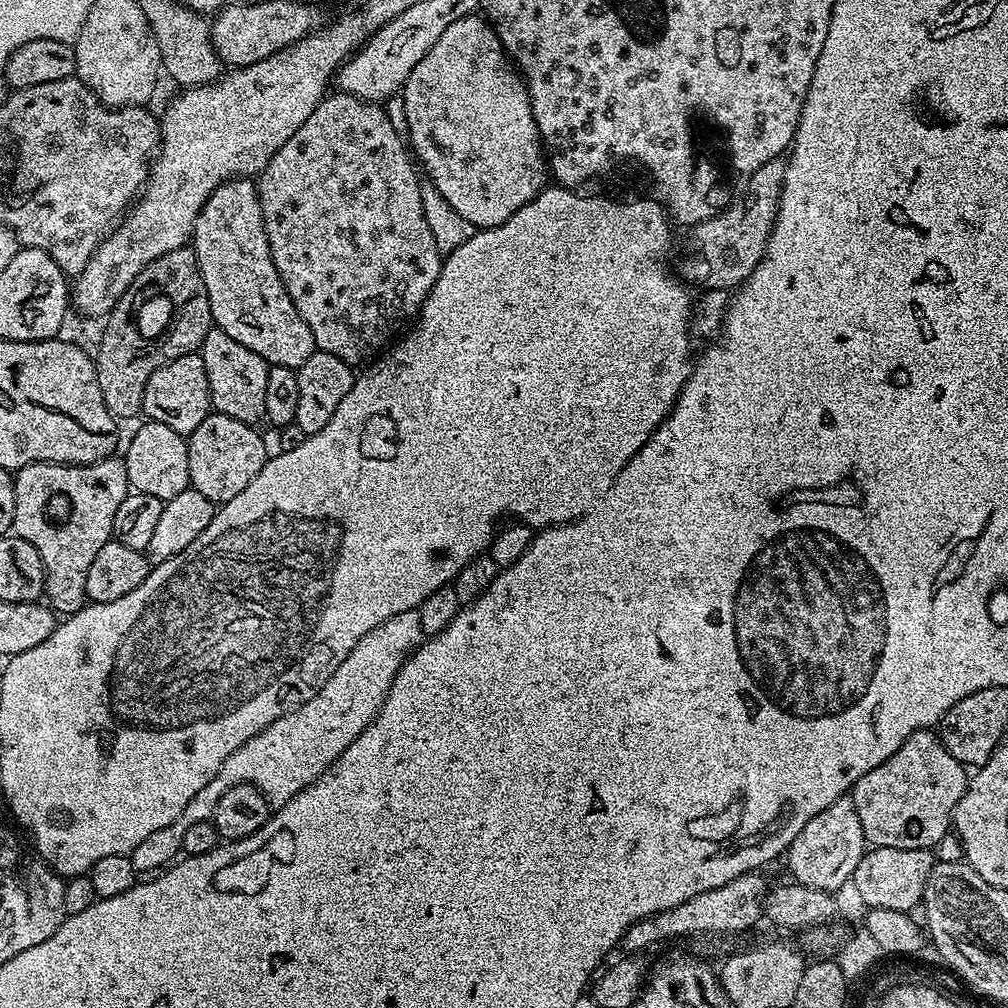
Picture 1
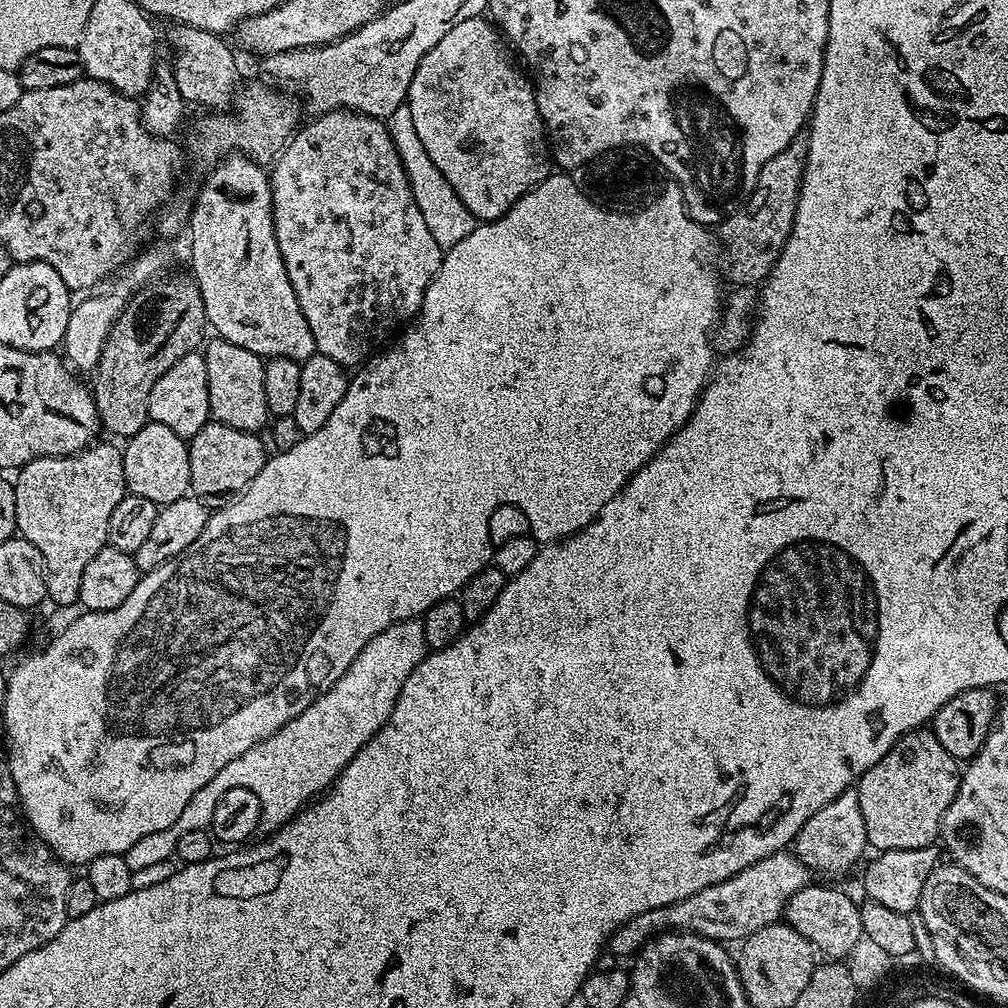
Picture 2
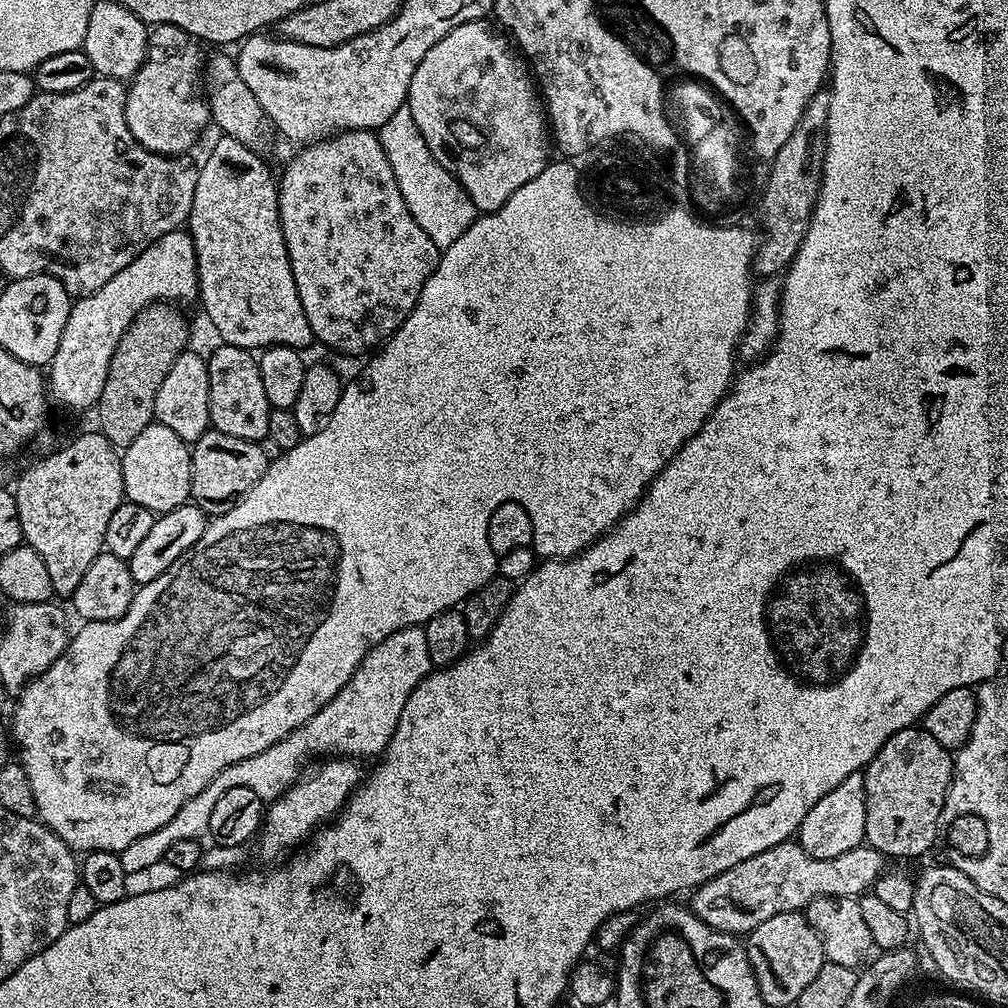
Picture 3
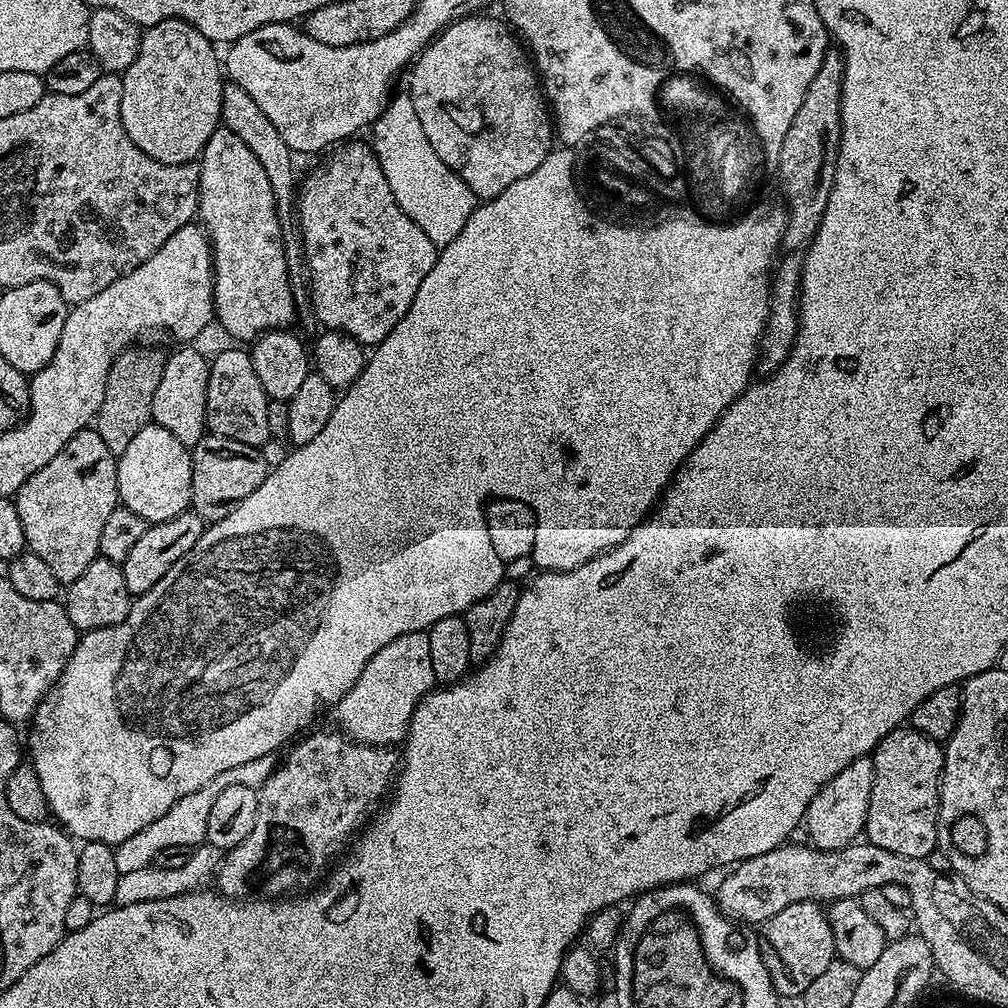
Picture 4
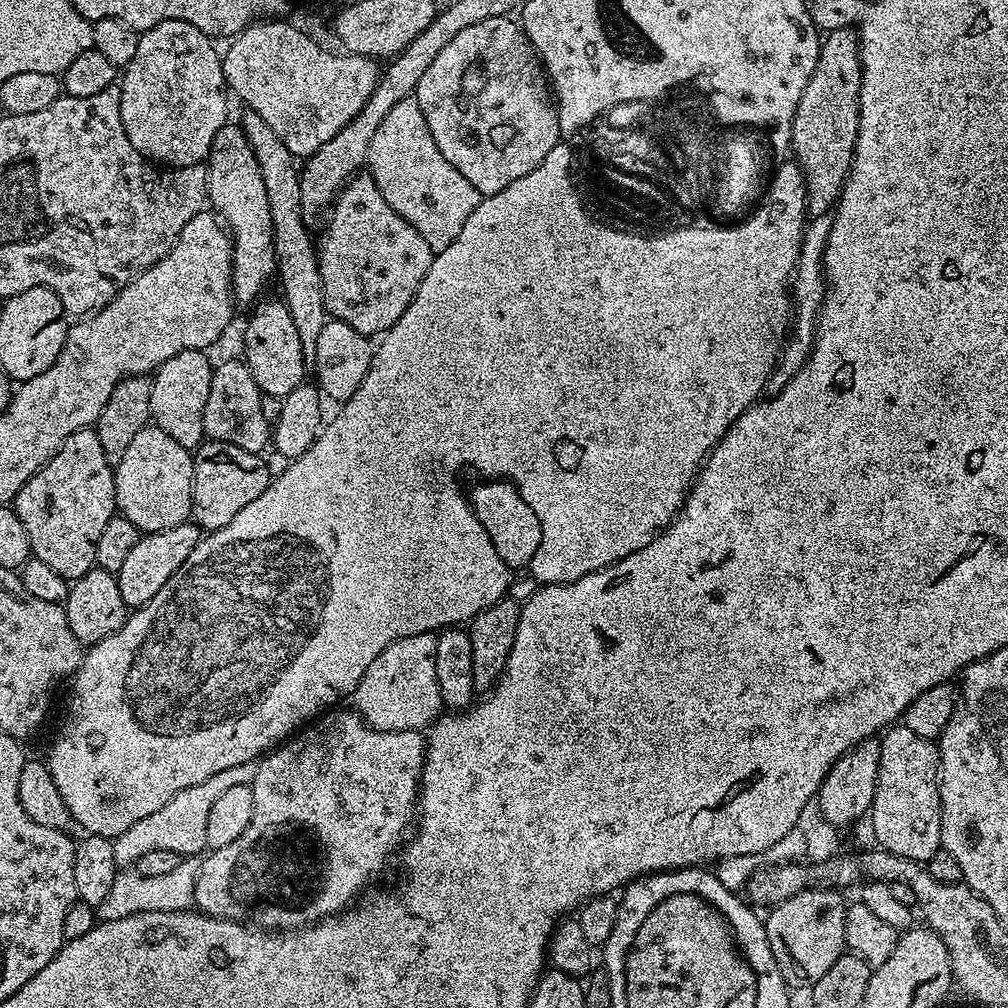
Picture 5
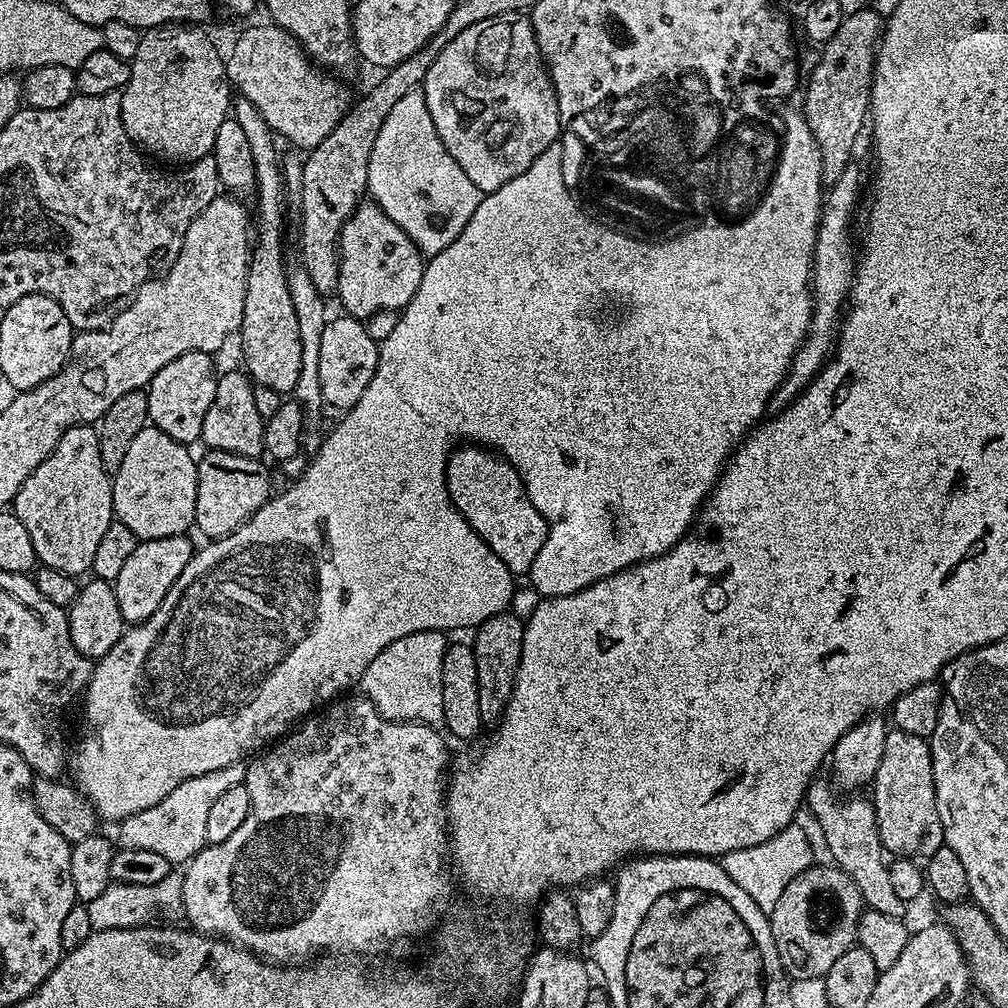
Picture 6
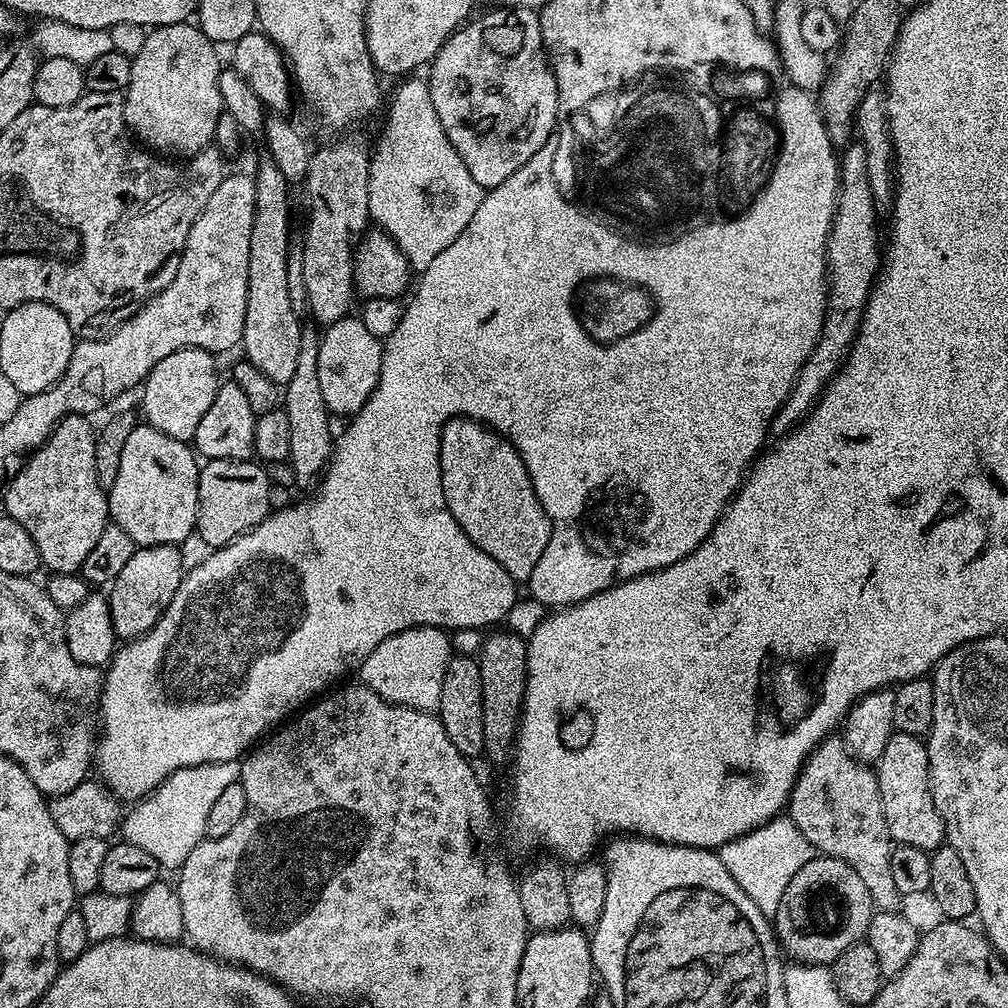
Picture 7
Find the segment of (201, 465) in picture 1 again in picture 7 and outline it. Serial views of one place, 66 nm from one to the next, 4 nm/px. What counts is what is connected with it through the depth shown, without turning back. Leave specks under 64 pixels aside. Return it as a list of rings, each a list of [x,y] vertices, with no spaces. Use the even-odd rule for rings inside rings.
[[[255,459],[209,460],[201,467],[198,478],[196,532],[209,544],[209,549],[223,548],[267,518],[270,511],[270,479],[268,480],[263,470],[265,471]]]

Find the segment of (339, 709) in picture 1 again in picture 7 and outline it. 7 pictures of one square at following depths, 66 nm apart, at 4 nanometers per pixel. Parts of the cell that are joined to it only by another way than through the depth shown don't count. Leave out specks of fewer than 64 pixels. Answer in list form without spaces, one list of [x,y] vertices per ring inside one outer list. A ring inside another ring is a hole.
[[[418,626],[402,630],[374,646],[371,654],[360,664],[358,680],[391,704],[436,710],[442,698],[442,678],[446,678],[446,666],[453,655],[452,641],[445,629]],[[231,760],[174,770],[150,795],[135,801],[129,807],[132,809],[123,813],[123,839],[146,850],[159,862],[161,869],[179,870],[186,858],[190,858],[190,850],[194,850],[194,846],[206,839],[204,831],[210,809],[226,790],[226,786],[239,781],[240,766],[240,760]]]

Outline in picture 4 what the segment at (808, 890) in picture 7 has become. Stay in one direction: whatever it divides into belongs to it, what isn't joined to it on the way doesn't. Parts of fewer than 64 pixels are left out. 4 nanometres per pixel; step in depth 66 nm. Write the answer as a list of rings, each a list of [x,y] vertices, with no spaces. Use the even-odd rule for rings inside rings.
[[[814,900],[794,902],[794,906],[778,910],[774,918],[764,921],[759,929],[758,939],[770,982],[780,998],[803,997],[806,986],[810,986],[810,982],[819,978],[826,971],[826,966],[837,959],[836,939],[828,921],[828,913]]]

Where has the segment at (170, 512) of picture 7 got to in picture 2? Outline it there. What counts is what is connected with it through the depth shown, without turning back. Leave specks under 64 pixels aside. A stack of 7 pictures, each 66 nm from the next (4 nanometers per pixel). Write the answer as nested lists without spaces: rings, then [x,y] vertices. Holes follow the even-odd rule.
[[[147,423],[138,430],[138,434],[127,437],[123,445],[124,486],[131,495],[138,498],[150,498],[157,506],[174,502],[189,495],[190,458],[185,437],[174,434],[174,430],[161,424]]]

